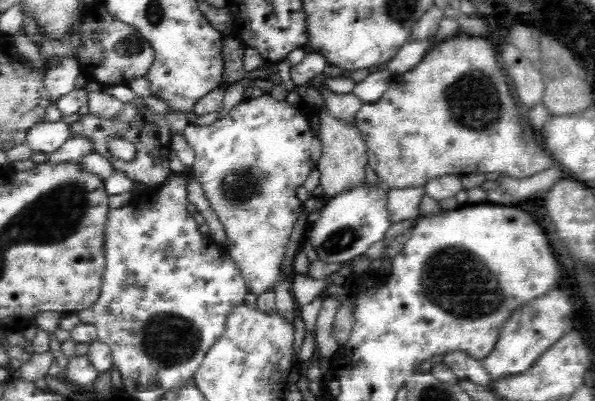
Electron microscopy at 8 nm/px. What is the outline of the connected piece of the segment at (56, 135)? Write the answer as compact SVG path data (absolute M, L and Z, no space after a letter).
M63 121L38 123L26 133L25 143L33 152L54 154L70 137L70 125Z

